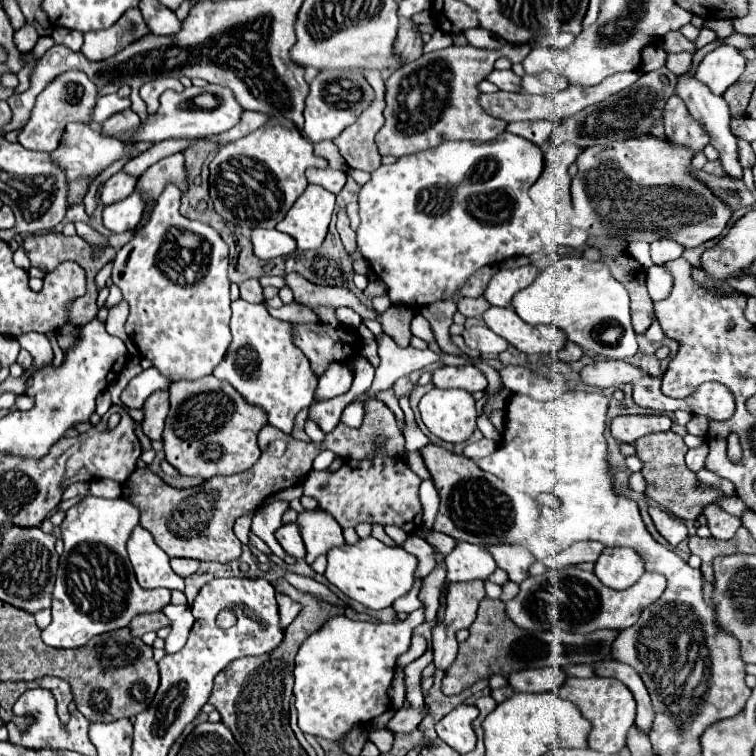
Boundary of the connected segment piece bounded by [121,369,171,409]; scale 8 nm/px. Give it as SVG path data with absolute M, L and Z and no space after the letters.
M157 369L143 371L135 379L129 381L129 385L121 393L121 401L129 409L143 409L147 397L155 391L169 391L171 381L165 379Z

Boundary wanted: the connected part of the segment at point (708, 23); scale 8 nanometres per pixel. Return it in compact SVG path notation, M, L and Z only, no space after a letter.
M705 19L703 21L703 27L707 29L713 29L717 33L719 39L727 39L731 33L733 33L733 27L729 21L715 21L715 19Z

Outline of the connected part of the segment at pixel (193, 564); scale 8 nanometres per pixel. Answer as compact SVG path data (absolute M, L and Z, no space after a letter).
M171 559L171 567L179 577L189 577L199 569L199 561L193 561L193 559Z

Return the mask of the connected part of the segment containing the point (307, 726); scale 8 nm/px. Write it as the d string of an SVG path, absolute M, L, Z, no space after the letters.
M425 607L399 623L363 623L343 615L329 619L321 631L309 635L295 659L295 707L303 733L341 741L353 727L365 727L391 707L387 689L393 679L397 655L405 653L411 633L424 622Z

